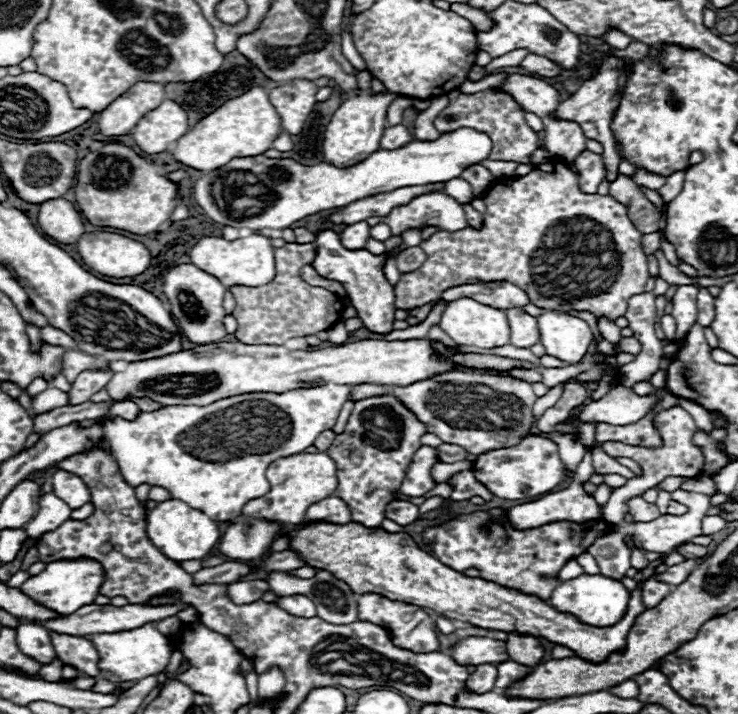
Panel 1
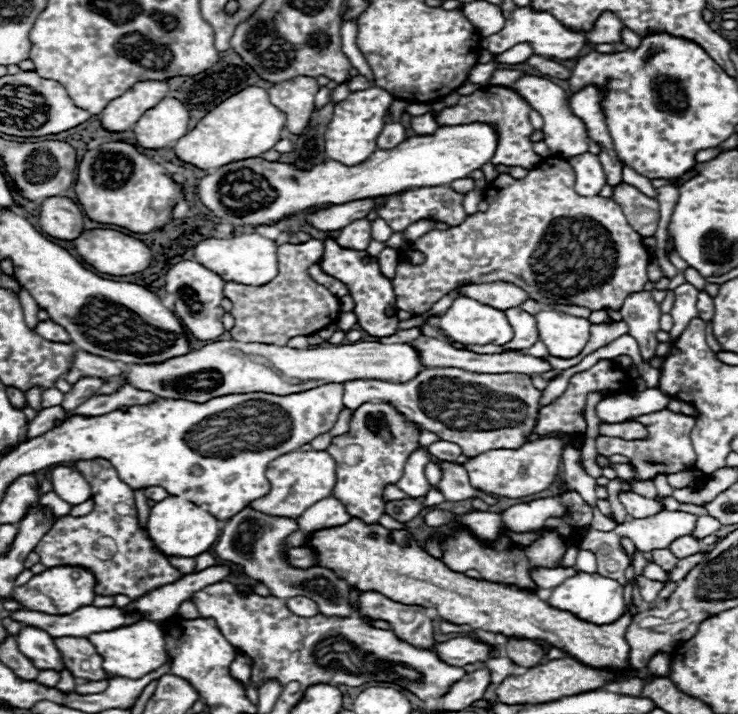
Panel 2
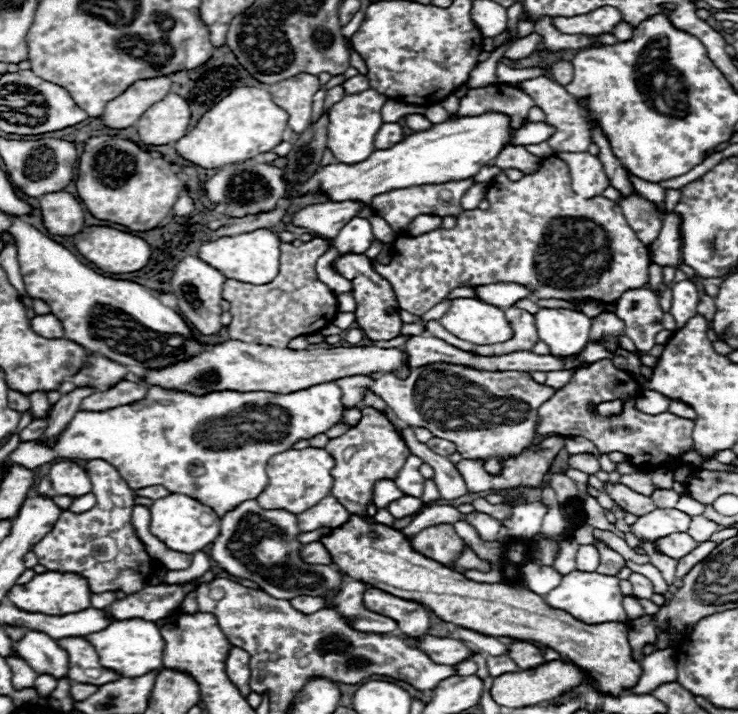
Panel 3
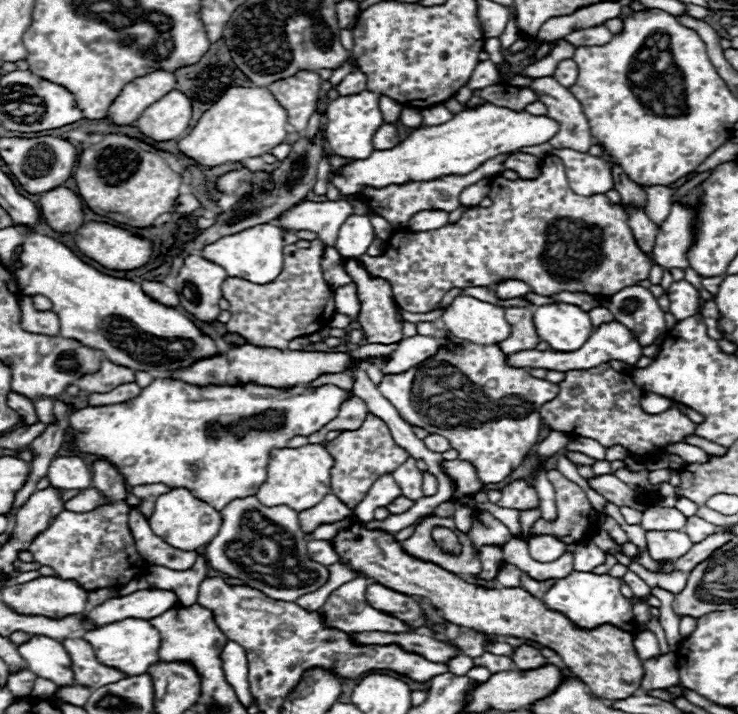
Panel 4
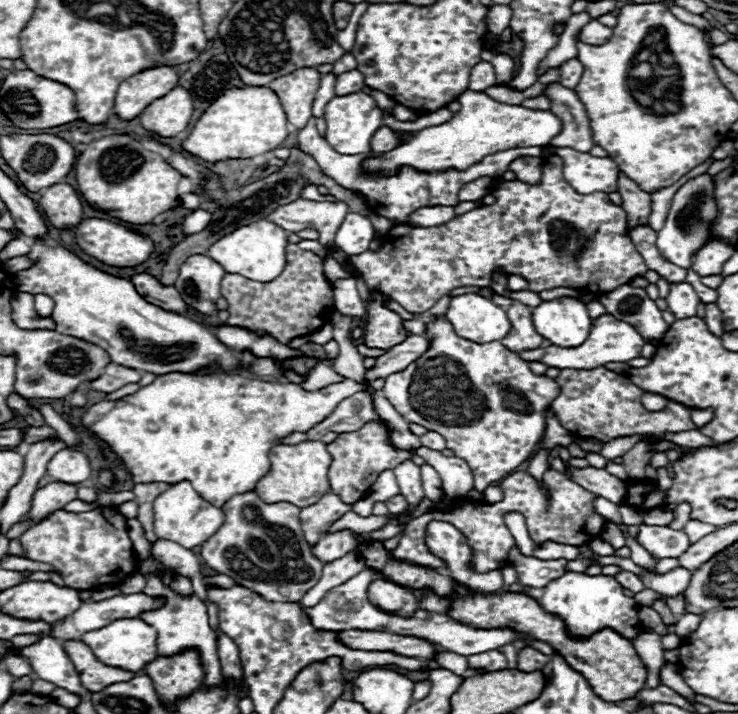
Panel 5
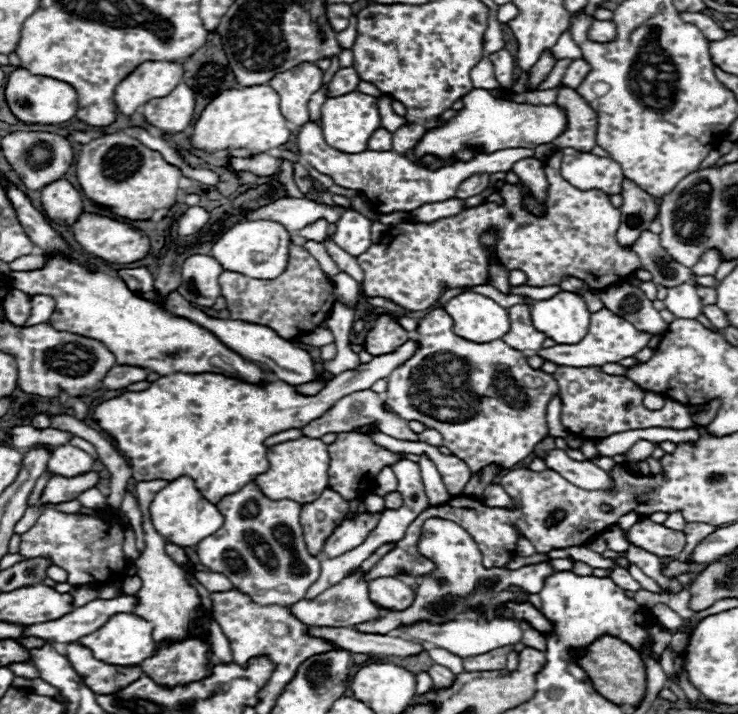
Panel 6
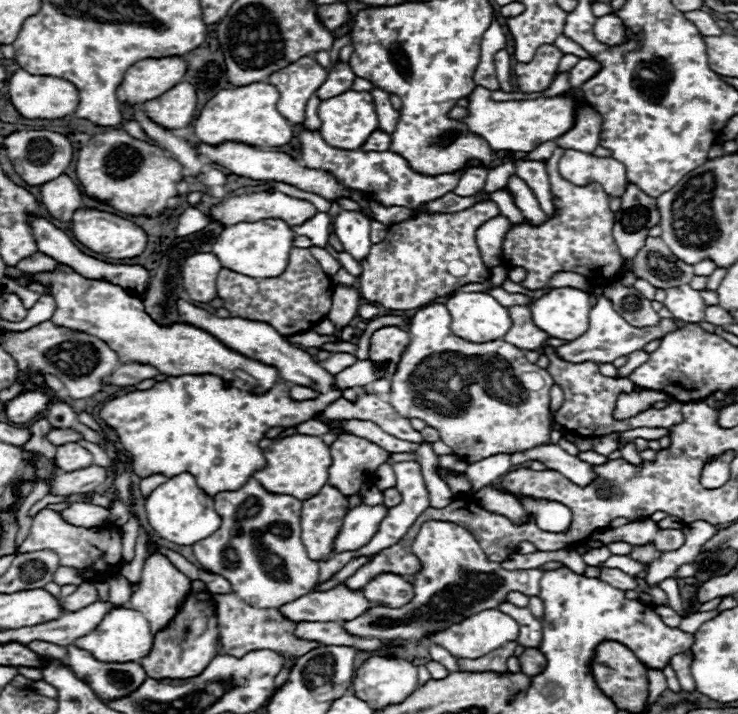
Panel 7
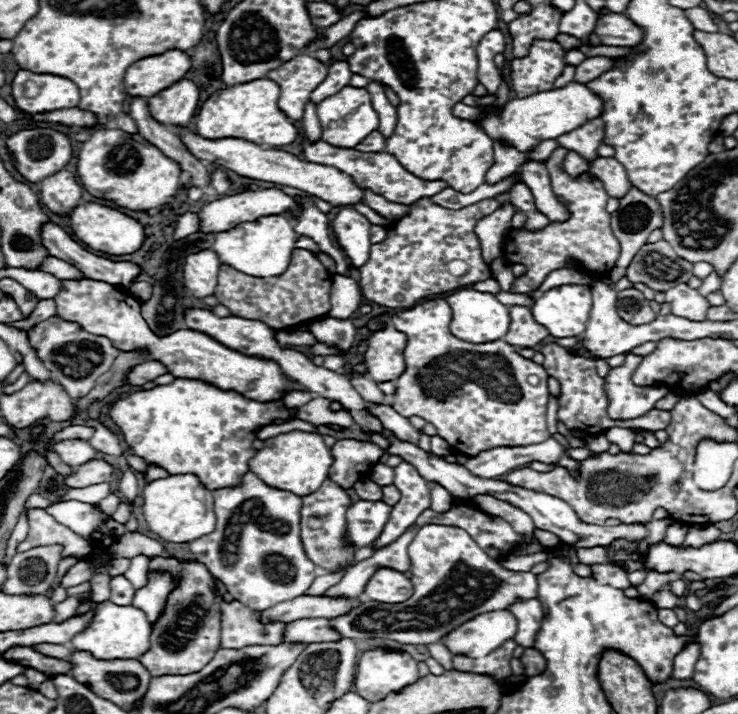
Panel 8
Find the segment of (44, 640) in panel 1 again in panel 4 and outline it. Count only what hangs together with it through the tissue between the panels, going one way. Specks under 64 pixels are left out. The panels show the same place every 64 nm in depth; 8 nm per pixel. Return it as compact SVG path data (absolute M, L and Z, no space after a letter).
M32 636L28 642L18 646L18 652L36 676L52 680L58 686L74 684L70 656L58 640L50 640L48 636Z

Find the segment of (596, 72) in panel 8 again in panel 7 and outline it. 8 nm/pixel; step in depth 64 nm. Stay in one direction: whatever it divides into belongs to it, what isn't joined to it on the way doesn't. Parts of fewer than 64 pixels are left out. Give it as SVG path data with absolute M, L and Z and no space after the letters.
M582 58L574 68L570 68L570 78L568 78L570 88L580 88L580 84L586 82L592 76L592 72L598 72L598 66L600 66L598 62Z

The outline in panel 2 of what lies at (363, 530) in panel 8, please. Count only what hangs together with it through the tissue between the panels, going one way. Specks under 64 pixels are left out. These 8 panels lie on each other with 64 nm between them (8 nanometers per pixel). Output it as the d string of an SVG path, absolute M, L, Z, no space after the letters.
M290 548L286 552L286 560L294 568L310 568L310 566L316 564L316 558L308 548Z

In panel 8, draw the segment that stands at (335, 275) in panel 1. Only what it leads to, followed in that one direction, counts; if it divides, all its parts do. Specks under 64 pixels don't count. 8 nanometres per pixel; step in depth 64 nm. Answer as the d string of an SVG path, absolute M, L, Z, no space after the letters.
M378 330L368 340L368 350L364 354L364 362L368 366L368 374L376 382L394 380L404 370L404 346L406 336L400 330Z

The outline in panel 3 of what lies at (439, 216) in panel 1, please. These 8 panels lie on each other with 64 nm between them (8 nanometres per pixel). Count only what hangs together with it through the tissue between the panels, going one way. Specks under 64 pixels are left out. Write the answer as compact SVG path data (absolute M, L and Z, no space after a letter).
M472 178L470 180L446 182L446 184L426 184L426 186L400 188L400 190L394 190L394 192L386 192L382 196L374 196L372 202L370 202L370 208L374 210L376 216L384 218L394 232L404 232L408 228L408 224L420 214L434 214L434 216L440 216L440 218L446 218L446 216L458 218L464 210L460 206L460 200L470 186L472 186Z

